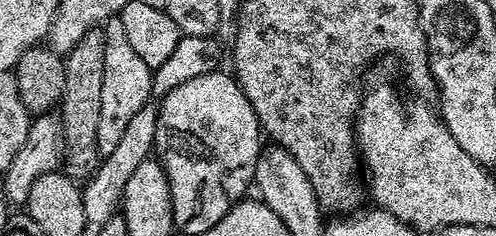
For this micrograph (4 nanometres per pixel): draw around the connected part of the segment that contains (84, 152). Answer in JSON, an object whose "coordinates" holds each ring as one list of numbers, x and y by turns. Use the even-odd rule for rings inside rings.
{"coordinates":[[101,29,89,30,65,55,64,92,60,103,62,149,64,151,64,172,75,180,89,180,98,168,100,155,96,148,96,128,100,125,100,91,104,88,104,44,105,33]]}

